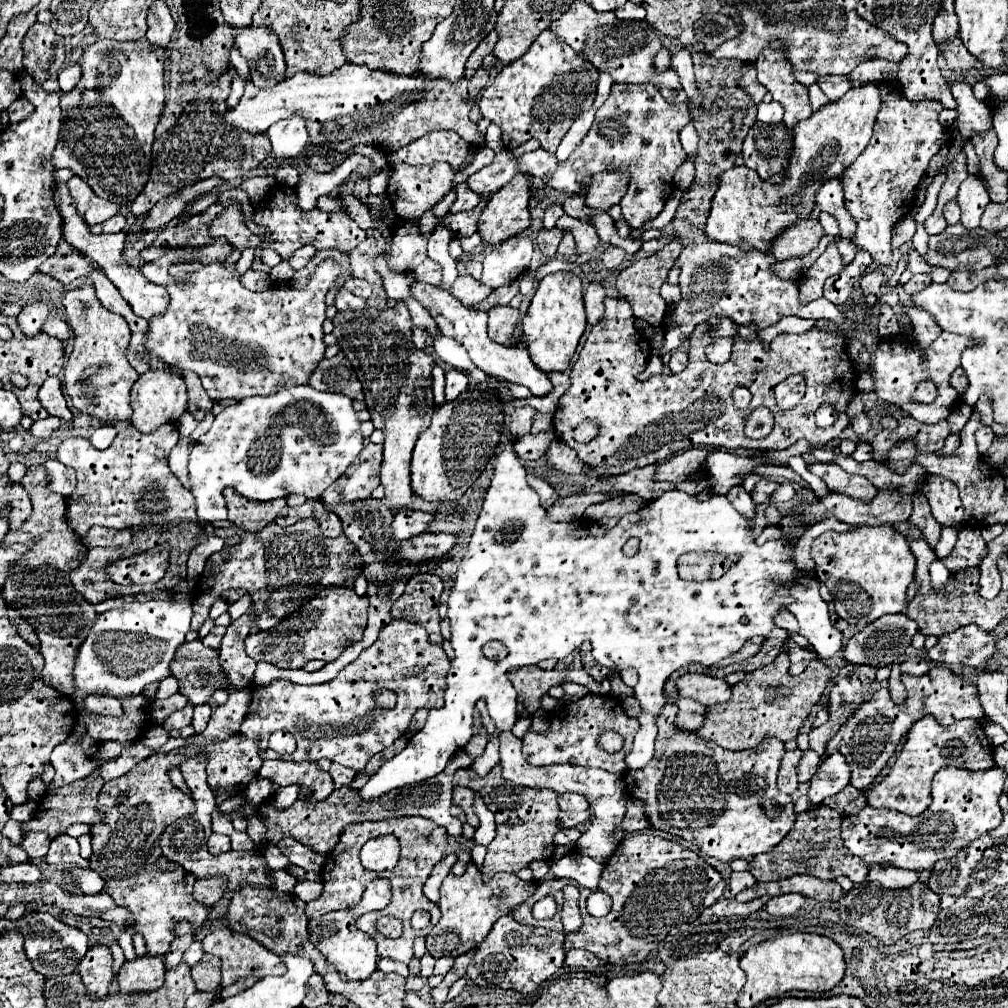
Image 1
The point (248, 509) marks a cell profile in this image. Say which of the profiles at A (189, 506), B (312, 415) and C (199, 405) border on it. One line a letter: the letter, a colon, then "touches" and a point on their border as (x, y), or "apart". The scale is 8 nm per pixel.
A: apart
B: touches (245, 497)
C: apart

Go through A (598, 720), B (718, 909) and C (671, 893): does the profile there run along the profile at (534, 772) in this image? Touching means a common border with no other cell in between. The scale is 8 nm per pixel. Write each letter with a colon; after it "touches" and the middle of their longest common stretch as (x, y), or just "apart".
A: touches (564, 763)
B: apart
C: touches (612, 853)

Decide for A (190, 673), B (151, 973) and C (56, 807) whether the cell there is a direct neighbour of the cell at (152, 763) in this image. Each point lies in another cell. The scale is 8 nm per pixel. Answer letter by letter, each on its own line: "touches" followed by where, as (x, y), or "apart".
A: apart
B: touches (154, 955)
C: touches (95, 807)

